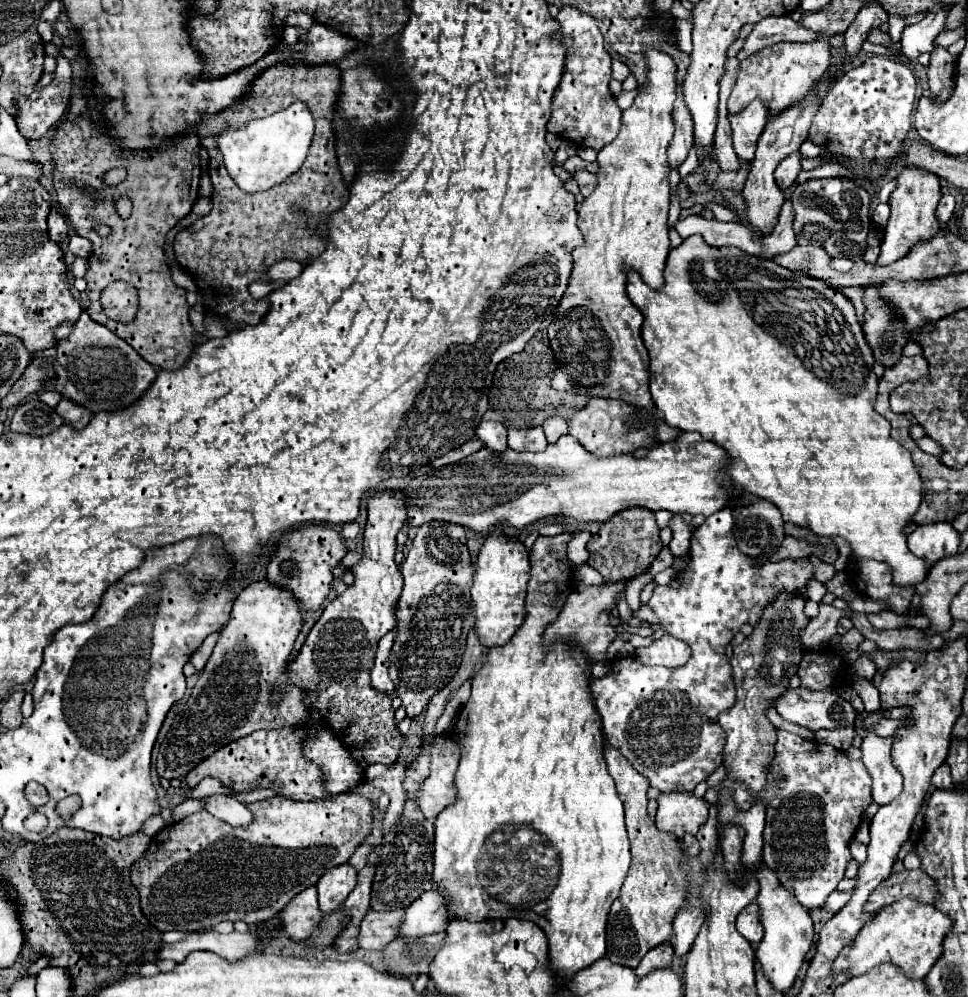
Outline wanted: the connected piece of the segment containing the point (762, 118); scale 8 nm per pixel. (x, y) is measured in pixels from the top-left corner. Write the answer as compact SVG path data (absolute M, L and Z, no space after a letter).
M761 101L749 103L749 107L745 107L737 115L729 115L729 123L733 129L733 147L743 163L753 161L755 147L761 137L761 129L765 129L767 119L769 113Z

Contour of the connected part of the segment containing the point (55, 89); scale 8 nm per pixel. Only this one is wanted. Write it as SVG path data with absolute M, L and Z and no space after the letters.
M57 55L55 79L41 89L35 101L19 99L17 127L27 139L39 139L55 127L69 107L71 91L71 63Z

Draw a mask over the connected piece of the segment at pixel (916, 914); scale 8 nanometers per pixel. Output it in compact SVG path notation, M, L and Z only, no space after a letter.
M913 899L895 901L889 907L879 909L873 921L863 925L861 933L857 933L851 945L841 949L831 969L833 973L863 975L879 963L893 963L905 973L905 977L923 979L933 963L941 957L941 945L949 929L951 919L933 905L917 905Z

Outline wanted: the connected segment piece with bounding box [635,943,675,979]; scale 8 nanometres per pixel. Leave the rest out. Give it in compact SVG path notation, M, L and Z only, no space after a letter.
M669 943L665 945L659 945L655 949L651 949L639 963L639 967L635 969L635 975L641 979L645 975L649 975L651 971L655 969L669 969L671 963L673 963L673 947Z

